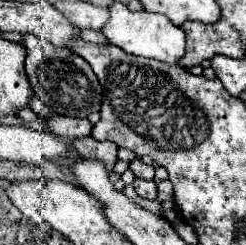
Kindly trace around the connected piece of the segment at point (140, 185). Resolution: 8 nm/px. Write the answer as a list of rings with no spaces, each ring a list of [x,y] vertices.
[[[135,178],[133,186],[135,186],[135,190],[137,190],[137,194],[141,198],[147,198],[147,200],[155,200],[157,198],[157,184],[155,182],[147,182],[147,180]]]

